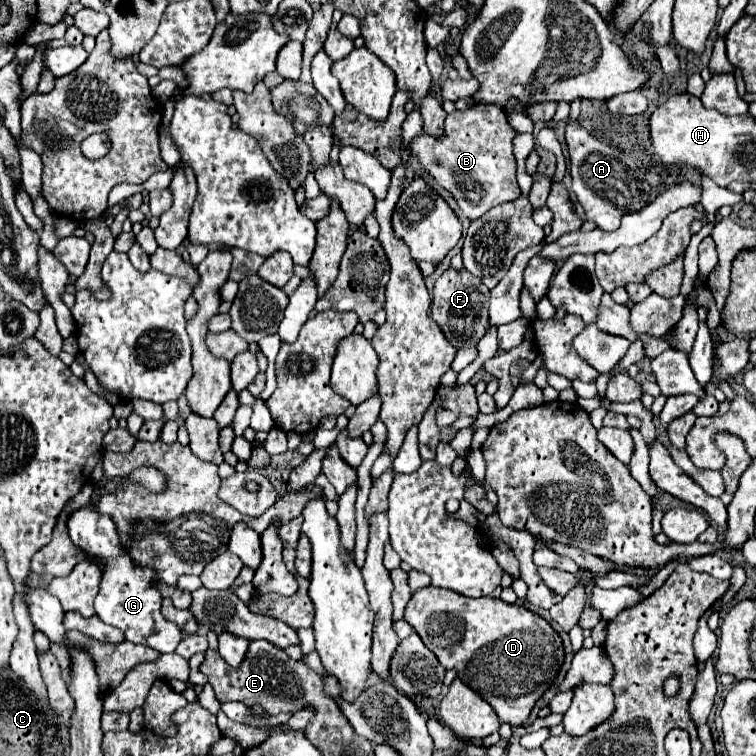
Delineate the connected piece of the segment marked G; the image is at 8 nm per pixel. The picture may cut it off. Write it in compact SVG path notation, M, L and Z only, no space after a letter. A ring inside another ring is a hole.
M86 505L84 509L72 513L72 517L68 519L68 531L70 531L70 539L82 551L88 553L90 561L96 561L96 563L100 563L100 559L106 561L98 601L94 603L96 615L104 623L110 623L122 629L128 641L148 645L160 653L172 653L182 639L182 631L178 629L176 623L168 621L160 613L162 595L154 589L156 571L150 567L136 567L132 559L126 557L124 549L120 547L120 539L118 539L114 521L108 515L102 517L90 505ZM100 519L104 519L104 527L100 527Z

